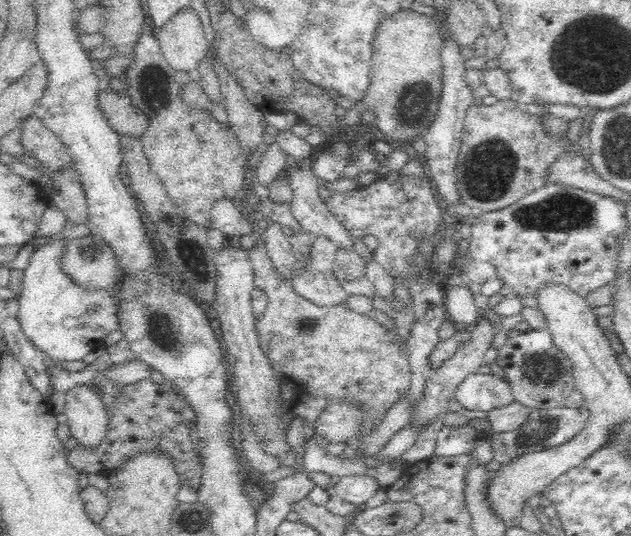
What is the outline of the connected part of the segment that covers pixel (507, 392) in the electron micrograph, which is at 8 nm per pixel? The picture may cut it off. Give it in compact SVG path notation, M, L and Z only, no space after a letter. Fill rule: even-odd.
M482 370L465 377L465 381L457 387L454 398L465 409L480 411L482 415L514 402L509 382Z

